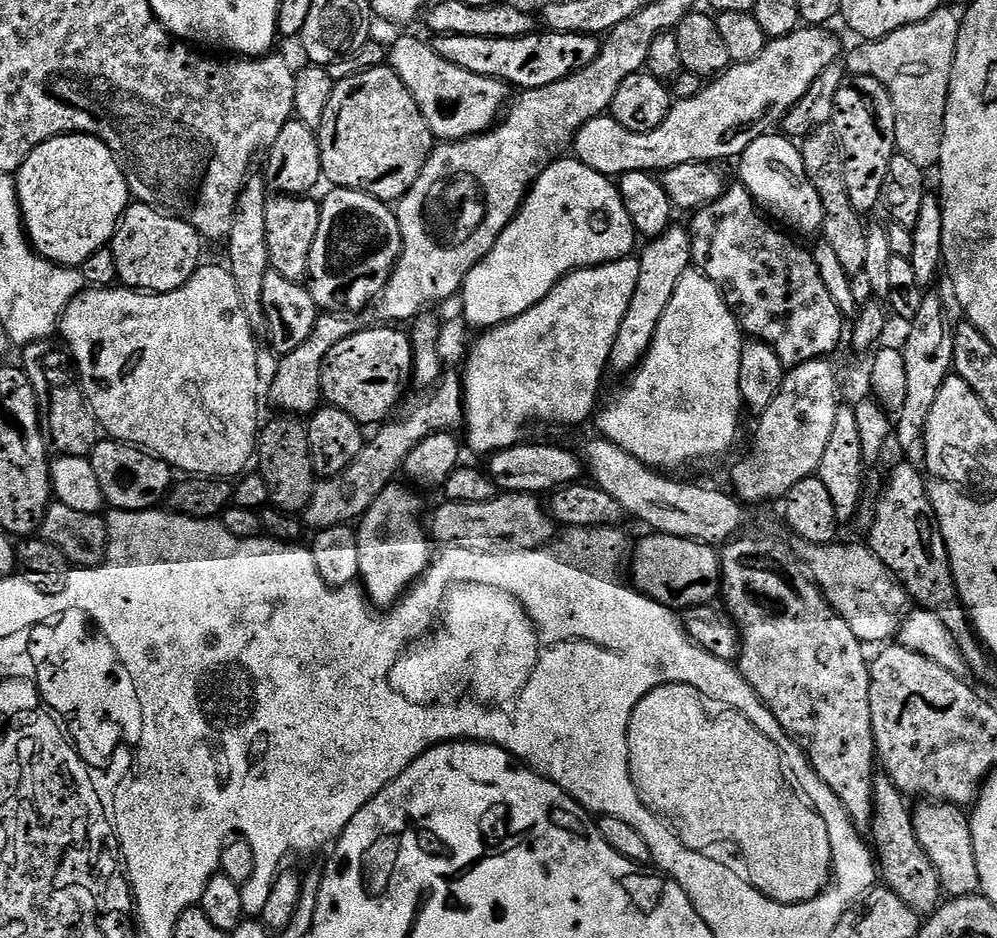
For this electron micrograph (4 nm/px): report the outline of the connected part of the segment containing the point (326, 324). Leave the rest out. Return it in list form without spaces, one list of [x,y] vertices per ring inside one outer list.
[[[320,314],[316,317],[314,330],[310,330],[310,338],[298,346],[289,356],[283,357],[276,368],[276,377],[272,380],[272,400],[281,408],[280,412],[291,414],[296,418],[308,418],[322,404],[320,379],[324,369],[324,361],[332,355],[334,346],[342,342],[342,338],[351,336],[357,331],[355,319],[344,314]]]

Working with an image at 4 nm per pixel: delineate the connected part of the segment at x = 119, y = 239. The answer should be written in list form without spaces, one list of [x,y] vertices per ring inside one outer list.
[[[148,202],[129,203],[110,241],[119,279],[129,288],[154,293],[172,292],[196,273],[202,264],[200,244],[200,233],[187,220]]]

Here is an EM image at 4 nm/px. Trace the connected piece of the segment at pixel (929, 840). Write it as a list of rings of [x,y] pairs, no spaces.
[[[951,802],[928,803],[932,804],[915,805],[912,821],[918,834],[918,842],[922,842],[922,850],[926,850],[943,891],[952,898],[977,895],[980,892],[980,879],[978,862],[974,858],[974,838],[969,813]]]

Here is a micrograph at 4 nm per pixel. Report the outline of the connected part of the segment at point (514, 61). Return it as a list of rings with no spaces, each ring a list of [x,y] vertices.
[[[544,30],[541,36],[536,35],[482,38],[446,32],[433,35],[430,43],[438,58],[446,58],[446,62],[454,62],[454,66],[462,66],[462,70],[470,70],[474,74],[493,76],[509,86],[517,84],[520,90],[550,86],[594,62],[600,52],[601,41],[595,35],[551,30]]]

